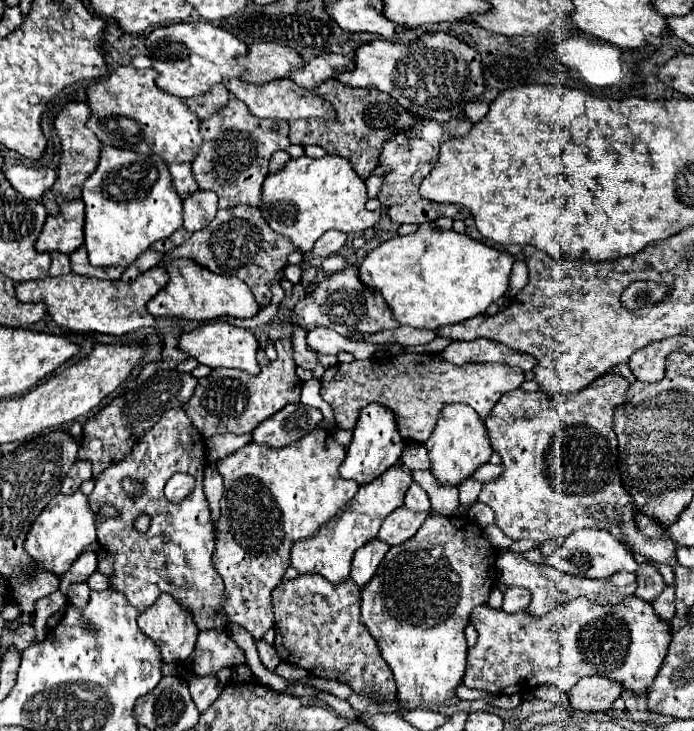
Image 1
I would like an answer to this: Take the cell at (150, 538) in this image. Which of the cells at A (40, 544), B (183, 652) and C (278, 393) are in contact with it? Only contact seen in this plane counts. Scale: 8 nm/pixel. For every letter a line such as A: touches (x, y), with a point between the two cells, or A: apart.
A: touches (90, 505)
B: touches (178, 604)
C: touches (192, 423)

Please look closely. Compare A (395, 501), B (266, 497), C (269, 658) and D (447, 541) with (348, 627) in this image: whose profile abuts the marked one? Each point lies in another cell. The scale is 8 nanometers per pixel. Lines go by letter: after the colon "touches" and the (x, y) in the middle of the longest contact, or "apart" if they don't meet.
A: touches (325, 577)
B: touches (270, 602)
C: touches (276, 652)
D: touches (366, 628)

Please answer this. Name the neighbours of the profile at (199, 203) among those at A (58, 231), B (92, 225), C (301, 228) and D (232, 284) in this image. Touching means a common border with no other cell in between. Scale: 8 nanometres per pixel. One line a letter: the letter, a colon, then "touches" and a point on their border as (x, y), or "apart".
A: apart
B: touches (182, 212)
C: apart
D: apart

